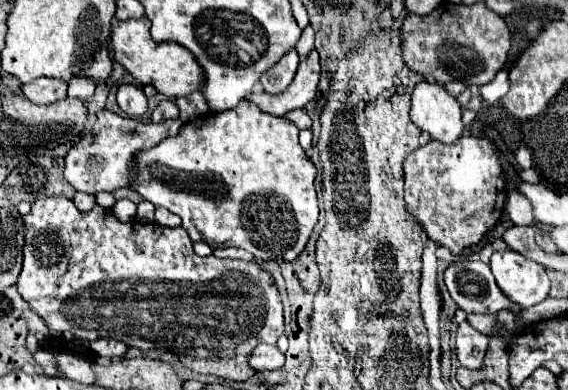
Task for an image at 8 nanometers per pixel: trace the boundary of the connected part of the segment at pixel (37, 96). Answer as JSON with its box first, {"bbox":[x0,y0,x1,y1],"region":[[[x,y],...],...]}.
{"bbox":[22,78,68,104],"region":[[[36,78],[22,86],[22,92],[30,102],[36,104],[54,104],[56,100],[66,98],[68,84],[64,80],[56,78]]]}

